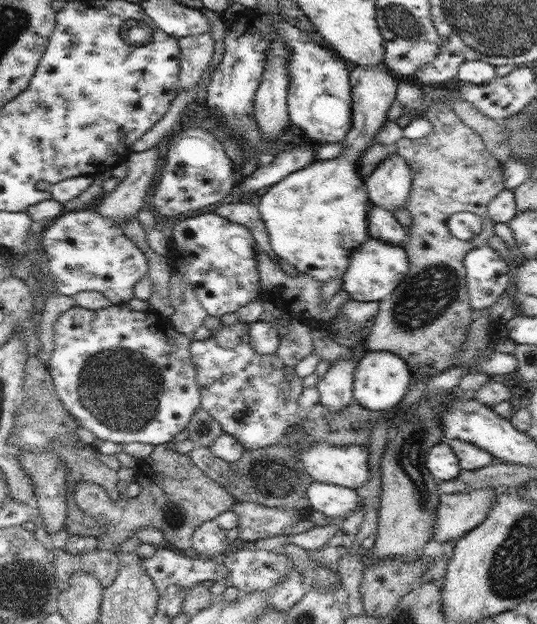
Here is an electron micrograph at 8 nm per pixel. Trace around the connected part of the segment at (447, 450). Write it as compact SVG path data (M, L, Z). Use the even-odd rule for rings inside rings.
M442 442L437 443L427 453L425 467L431 472L438 484L456 478L462 470L450 445Z

